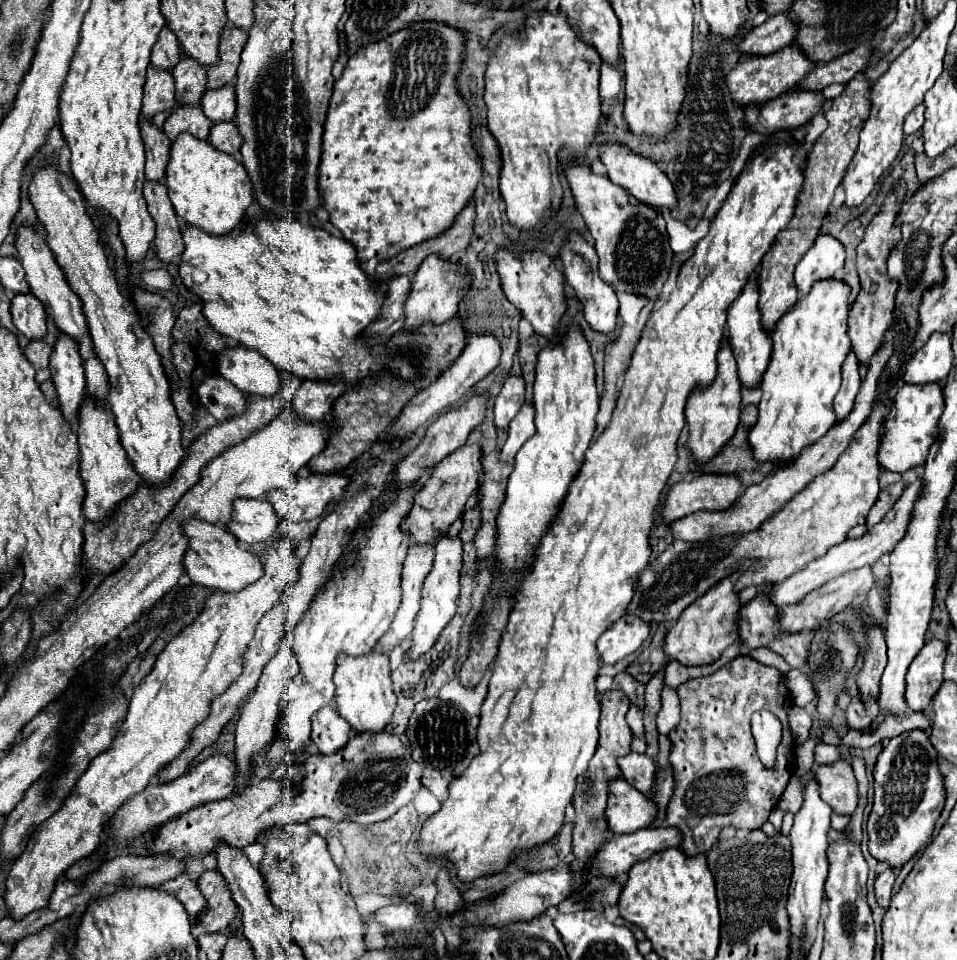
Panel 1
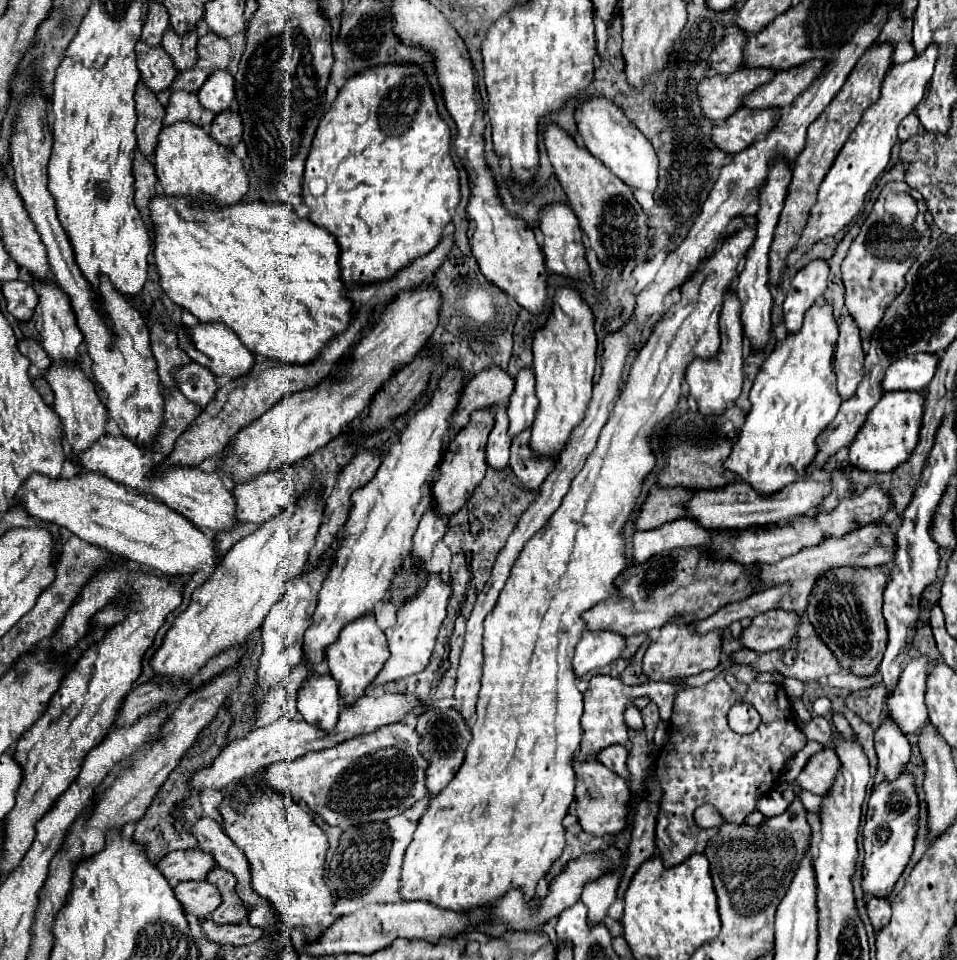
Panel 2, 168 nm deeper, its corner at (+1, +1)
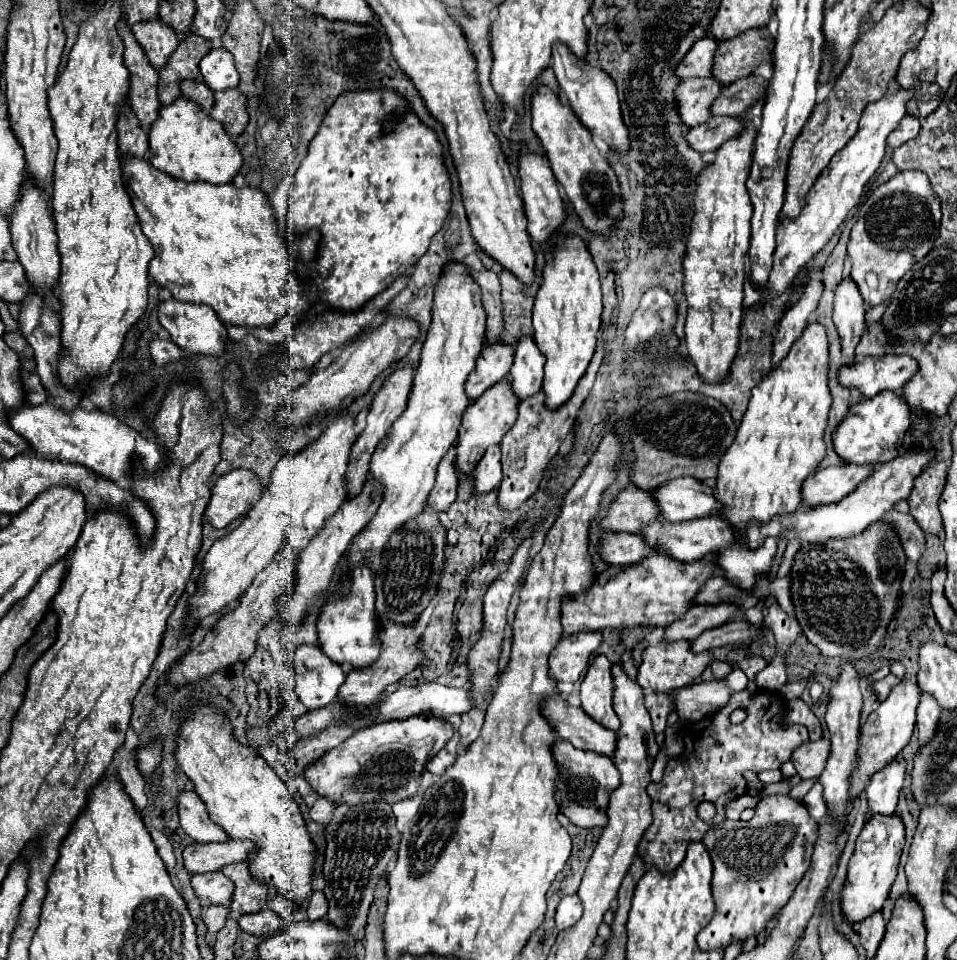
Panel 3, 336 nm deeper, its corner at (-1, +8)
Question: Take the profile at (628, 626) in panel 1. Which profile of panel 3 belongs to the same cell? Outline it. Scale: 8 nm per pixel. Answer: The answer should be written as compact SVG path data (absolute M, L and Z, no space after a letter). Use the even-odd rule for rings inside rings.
M580 631L564 637L550 655L550 675L558 681L576 681L600 645L602 631Z

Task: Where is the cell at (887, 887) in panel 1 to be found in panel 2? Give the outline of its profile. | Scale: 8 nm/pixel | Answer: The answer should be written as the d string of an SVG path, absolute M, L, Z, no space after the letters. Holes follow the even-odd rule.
M868 898L866 908L868 908L868 918L876 932L890 922L890 900L888 898Z

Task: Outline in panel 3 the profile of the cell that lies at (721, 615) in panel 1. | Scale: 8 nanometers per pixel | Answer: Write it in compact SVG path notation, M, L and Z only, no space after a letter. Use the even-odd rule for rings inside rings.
M660 641L658 645L650 645L642 653L642 663L638 667L638 685L642 689L654 689L658 693L690 685L700 679L708 663L712 661L710 651L694 653L690 641Z

